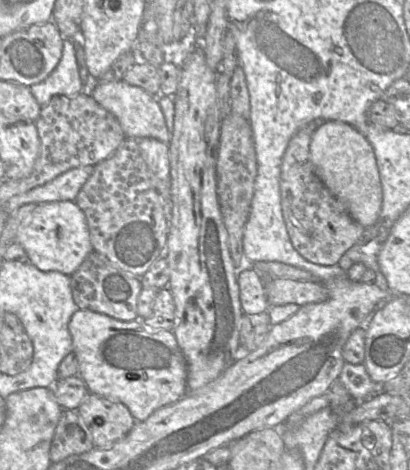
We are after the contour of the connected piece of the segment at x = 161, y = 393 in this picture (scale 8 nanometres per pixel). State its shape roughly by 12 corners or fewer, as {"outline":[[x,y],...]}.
{"outline":[[79,309],[69,321],[90,394],[136,422],[187,392],[173,331]]}

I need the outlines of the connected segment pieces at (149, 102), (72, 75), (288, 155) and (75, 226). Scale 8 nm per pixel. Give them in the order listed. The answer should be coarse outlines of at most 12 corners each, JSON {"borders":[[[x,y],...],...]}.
{"borders":[[[123,80],[91,96],[126,138],[169,144],[159,102]],[[64,39],[61,59],[29,87],[41,107],[54,96],[75,96],[82,83],[75,42]],[[318,123],[283,155],[281,207],[295,250],[336,265],[364,227],[310,159]],[[75,201],[38,203],[15,241],[42,271],[73,274],[94,250]]]}

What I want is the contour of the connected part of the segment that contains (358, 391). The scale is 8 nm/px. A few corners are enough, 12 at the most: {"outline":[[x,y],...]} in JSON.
{"outline":[[345,362],[338,380],[358,403],[383,391],[363,363]]}

